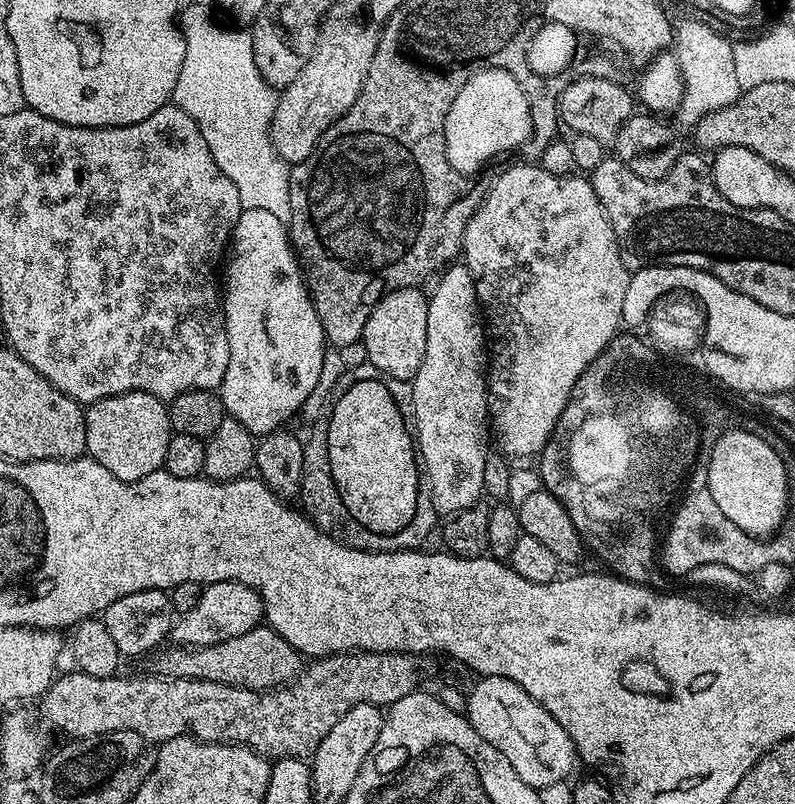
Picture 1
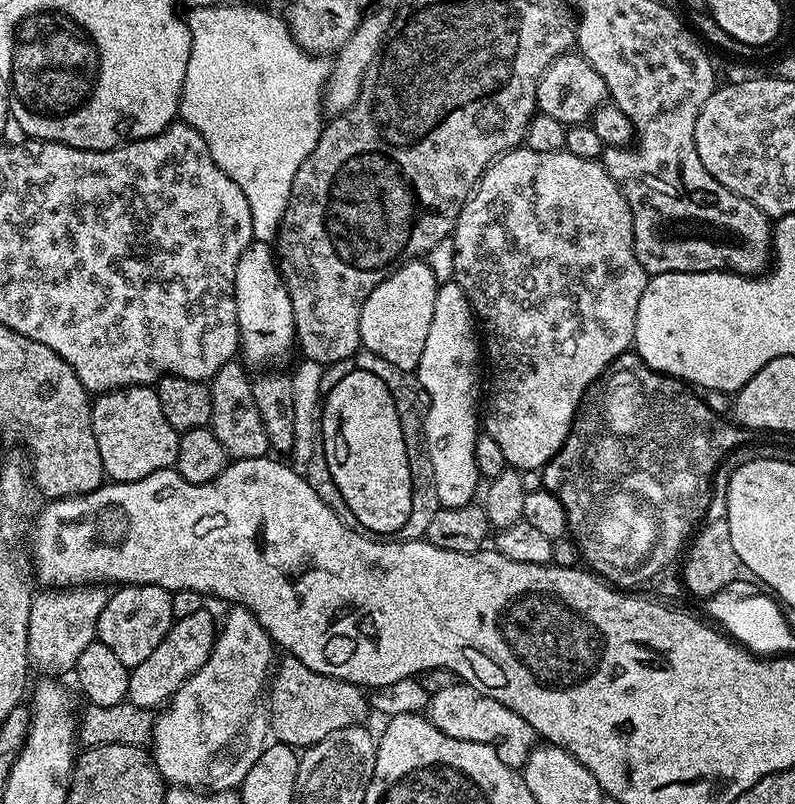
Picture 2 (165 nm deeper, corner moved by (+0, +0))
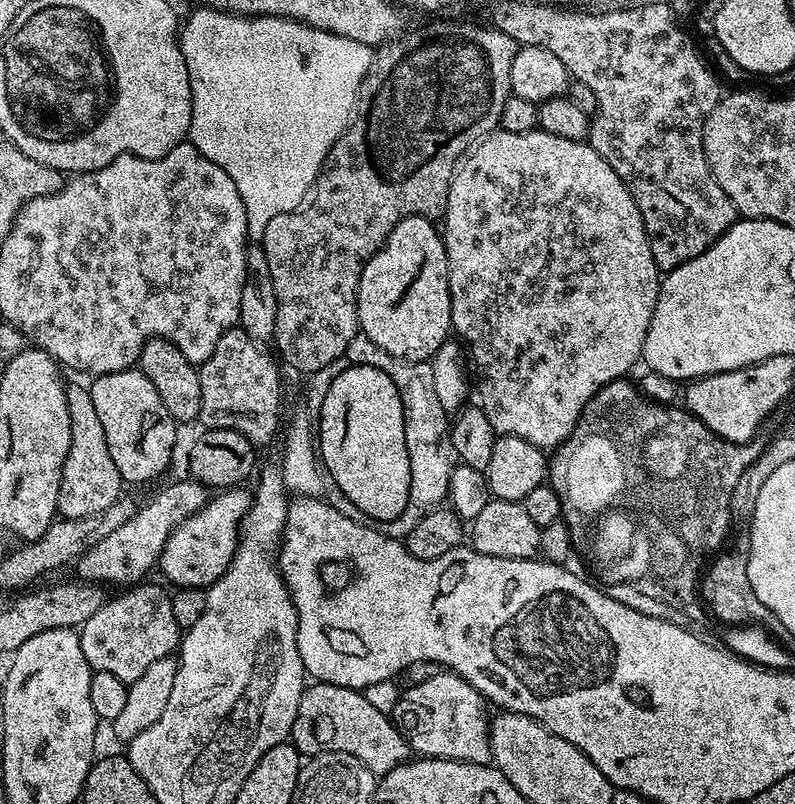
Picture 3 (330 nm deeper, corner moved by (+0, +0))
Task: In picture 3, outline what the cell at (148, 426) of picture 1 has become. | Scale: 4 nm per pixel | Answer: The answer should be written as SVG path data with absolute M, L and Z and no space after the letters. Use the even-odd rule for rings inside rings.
M135 367L102 374L91 383L94 410L98 410L102 430L106 433L106 446L110 446L110 458L114 458L114 466L118 466L121 481L125 485L148 484L158 479L172 464L178 425L170 418L170 410L162 404L153 382Z

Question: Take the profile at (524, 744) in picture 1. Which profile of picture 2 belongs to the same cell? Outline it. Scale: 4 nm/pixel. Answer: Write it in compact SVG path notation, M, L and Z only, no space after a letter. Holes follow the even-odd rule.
M455 682L446 690L441 690L430 696L426 715L442 734L450 734L450 738L458 738L466 742L489 744L506 762L506 766L520 770L523 769L533 748L537 747L538 737L536 731L510 706L504 706L489 696L482 696L476 688L463 682Z

